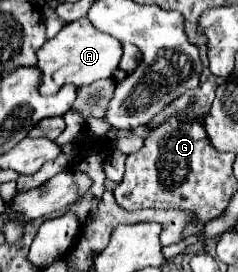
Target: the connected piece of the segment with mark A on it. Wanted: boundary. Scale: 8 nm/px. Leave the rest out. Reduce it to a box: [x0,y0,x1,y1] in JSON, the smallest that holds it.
[37,17,121,95]

